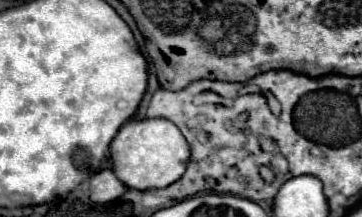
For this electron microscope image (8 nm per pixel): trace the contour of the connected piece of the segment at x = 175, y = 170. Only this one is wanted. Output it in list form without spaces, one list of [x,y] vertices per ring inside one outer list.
[[[164,118],[128,120],[110,144],[110,158],[114,174],[124,182],[124,186],[134,190],[152,190],[166,188],[184,174],[190,148],[178,126]]]

